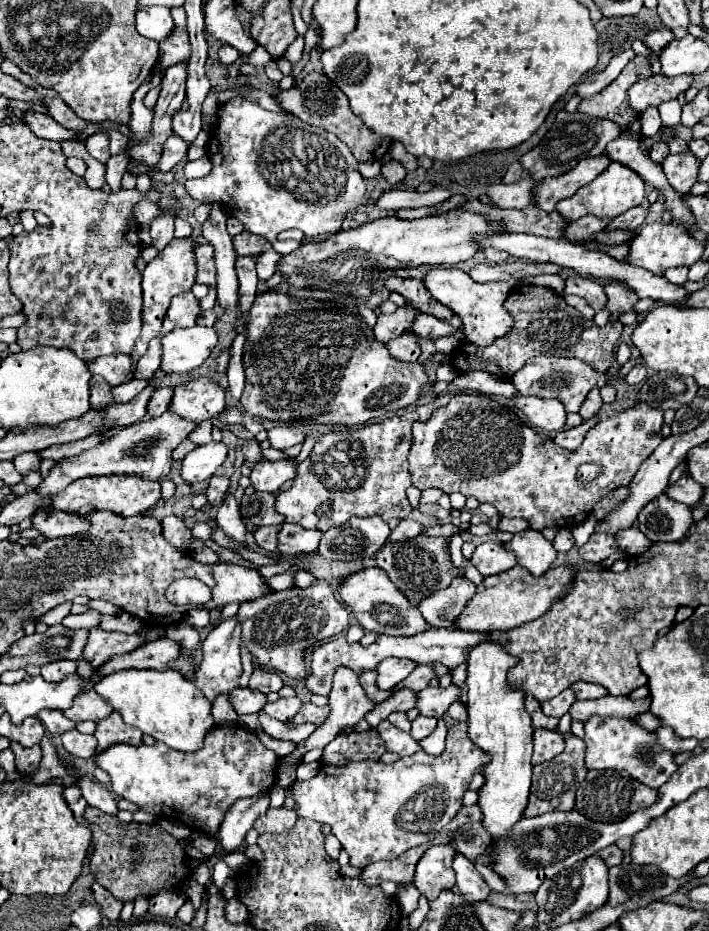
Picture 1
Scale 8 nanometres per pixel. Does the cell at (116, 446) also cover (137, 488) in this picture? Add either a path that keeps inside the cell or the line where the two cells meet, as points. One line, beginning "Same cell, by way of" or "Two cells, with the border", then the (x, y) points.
Two cells, with the border (53, 498), (77, 479), (114, 474), (131, 475)

